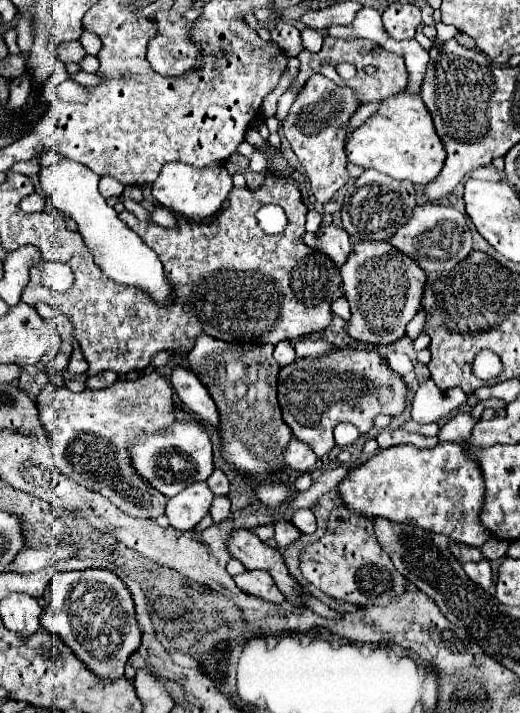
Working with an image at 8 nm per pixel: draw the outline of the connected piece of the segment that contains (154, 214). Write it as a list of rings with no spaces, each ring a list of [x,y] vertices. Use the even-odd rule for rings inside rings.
[[[155,206],[148,211],[152,223],[158,223],[162,227],[172,227],[176,221],[174,221],[174,213],[168,211],[166,207]]]

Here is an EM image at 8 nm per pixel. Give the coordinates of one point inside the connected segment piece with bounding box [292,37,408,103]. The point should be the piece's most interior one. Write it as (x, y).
(379, 74)

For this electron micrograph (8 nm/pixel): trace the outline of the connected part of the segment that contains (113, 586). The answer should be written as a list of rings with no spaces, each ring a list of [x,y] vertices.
[[[104,569],[56,573],[48,585],[46,601],[42,625],[60,637],[88,671],[102,683],[114,683],[124,675],[124,665],[138,649],[142,633],[136,623],[130,591],[114,573]]]

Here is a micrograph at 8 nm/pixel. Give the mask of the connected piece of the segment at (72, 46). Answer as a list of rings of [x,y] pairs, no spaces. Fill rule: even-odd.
[[[80,41],[60,43],[60,49],[58,49],[58,59],[60,59],[64,65],[70,65],[70,63],[80,65],[80,61],[82,61],[84,57],[86,57],[86,51],[84,51],[84,47],[80,45]]]

